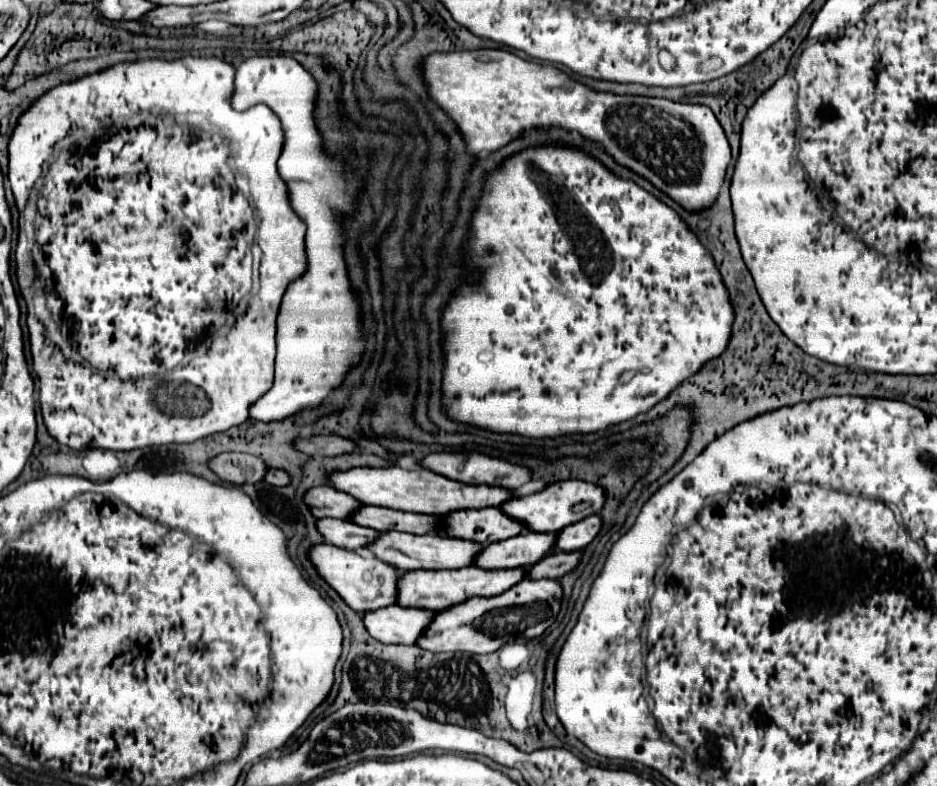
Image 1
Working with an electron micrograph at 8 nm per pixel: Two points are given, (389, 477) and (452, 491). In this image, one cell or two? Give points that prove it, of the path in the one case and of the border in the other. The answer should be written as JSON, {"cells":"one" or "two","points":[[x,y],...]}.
{"cells":"one","points":[[421,492]]}

